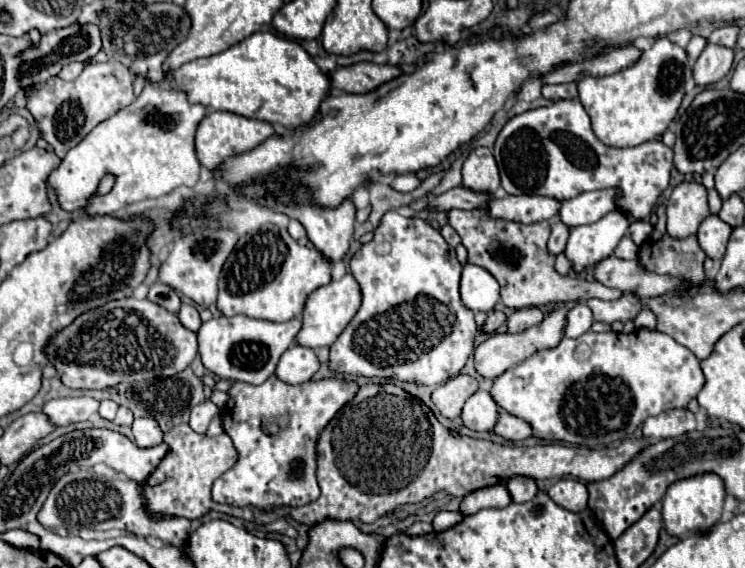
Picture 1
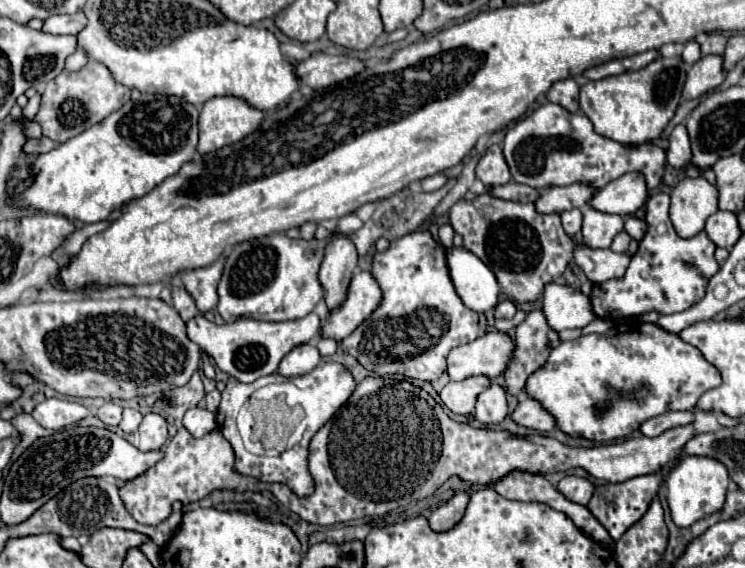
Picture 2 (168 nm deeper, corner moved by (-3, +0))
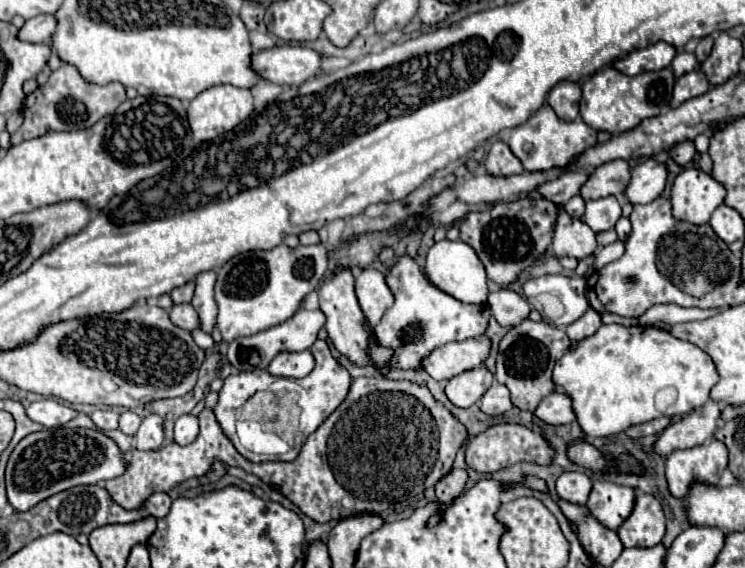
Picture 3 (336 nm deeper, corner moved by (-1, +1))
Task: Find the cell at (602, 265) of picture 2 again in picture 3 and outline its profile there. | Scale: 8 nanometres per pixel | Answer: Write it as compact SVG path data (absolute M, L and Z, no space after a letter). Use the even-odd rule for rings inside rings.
M557 204L557 222L553 226L553 254L555 256L575 256L577 260L593 254L597 248L595 232L579 220L565 212L563 204Z

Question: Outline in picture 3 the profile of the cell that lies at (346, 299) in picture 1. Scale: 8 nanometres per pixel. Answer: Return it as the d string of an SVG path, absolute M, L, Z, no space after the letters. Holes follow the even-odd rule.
M365 268L355 278L355 292L369 328L375 328L385 310L393 306L393 292L385 282L385 274L375 268Z

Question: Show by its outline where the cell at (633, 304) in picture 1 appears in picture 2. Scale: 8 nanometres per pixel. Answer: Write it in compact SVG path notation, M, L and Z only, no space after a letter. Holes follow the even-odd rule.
M653 193L647 201L647 233L639 243L637 253L631 257L623 279L607 281L607 303L593 303L593 311L603 319L623 319L657 311L659 315L679 313L697 305L705 297L709 279L719 271L713 257L715 245L705 231L691 239L681 239L669 221L669 195Z

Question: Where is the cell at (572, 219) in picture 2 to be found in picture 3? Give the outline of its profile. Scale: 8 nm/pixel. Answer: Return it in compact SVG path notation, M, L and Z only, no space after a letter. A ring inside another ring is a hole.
M577 194L577 196L573 196L573 198L565 204L565 208L569 208L569 214L571 214L571 216L583 218L583 212L585 212L585 200Z

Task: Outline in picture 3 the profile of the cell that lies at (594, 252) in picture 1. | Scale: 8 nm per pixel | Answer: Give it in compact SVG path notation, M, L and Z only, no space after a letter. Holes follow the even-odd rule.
M615 196L589 200L585 216L583 216L583 220L593 228L593 232L611 230L617 218L621 218L621 206Z

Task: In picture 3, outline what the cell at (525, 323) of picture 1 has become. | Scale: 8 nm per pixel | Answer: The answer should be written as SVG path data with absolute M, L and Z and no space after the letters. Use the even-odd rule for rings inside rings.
M523 320L519 326L511 328L503 340L499 342L497 352L497 370L495 378L499 384L507 386L511 390L511 400L521 410L535 410L539 402L557 390L551 372L557 360L573 346L573 340L561 330L547 322L533 322Z

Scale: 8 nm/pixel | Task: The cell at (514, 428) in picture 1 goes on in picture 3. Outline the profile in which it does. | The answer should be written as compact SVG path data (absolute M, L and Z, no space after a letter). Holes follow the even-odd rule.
M553 392L541 400L535 410L535 416L547 424L569 424L575 420L575 412L571 406L571 398L565 392Z

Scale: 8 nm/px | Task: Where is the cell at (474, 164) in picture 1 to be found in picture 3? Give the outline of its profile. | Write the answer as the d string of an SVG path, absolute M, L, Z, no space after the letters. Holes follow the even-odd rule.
M495 142L491 146L485 166L487 166L487 172L493 176L511 176L525 170L521 166L521 160L511 152L511 148L505 142Z

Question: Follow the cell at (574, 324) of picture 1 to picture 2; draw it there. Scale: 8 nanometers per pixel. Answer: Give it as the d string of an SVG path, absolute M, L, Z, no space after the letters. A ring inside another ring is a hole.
M549 283L545 287L543 311L547 323L557 333L563 329L583 329L595 319L589 297L585 297L581 291L573 291L571 287L557 283Z

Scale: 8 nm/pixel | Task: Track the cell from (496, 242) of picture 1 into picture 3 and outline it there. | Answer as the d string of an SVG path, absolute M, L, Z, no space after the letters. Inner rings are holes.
M525 198L509 204L497 204L489 212L473 212L459 222L459 240L469 244L487 270L487 278L507 286L519 272L531 266L531 260L539 260L551 246L553 224L557 220L557 208L545 198Z

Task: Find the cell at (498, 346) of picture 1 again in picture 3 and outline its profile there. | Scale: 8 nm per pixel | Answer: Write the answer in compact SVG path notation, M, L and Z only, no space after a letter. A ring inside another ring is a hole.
M485 336L477 340L449 342L439 346L421 360L421 368L435 380L449 380L469 368L477 368L489 356L489 340Z

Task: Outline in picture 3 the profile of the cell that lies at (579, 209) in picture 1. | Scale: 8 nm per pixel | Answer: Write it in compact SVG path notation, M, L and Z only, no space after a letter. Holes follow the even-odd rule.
M649 158L631 170L631 182L627 186L627 198L631 204L649 204L663 190L667 182L667 166Z

